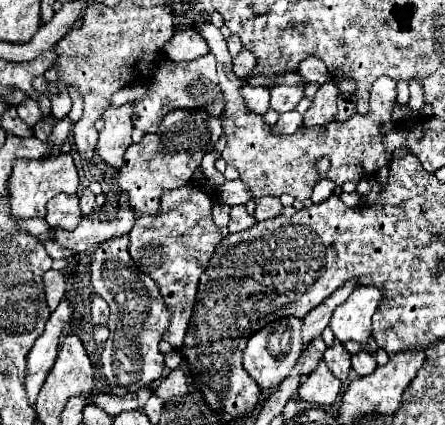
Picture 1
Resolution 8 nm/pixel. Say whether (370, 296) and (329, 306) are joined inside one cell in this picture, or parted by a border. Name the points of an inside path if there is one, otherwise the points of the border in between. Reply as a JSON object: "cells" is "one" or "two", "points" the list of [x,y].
{"cells":"two","points":[[329,326],[333,311],[343,301],[347,300],[347,297],[349,297],[356,286]]}

